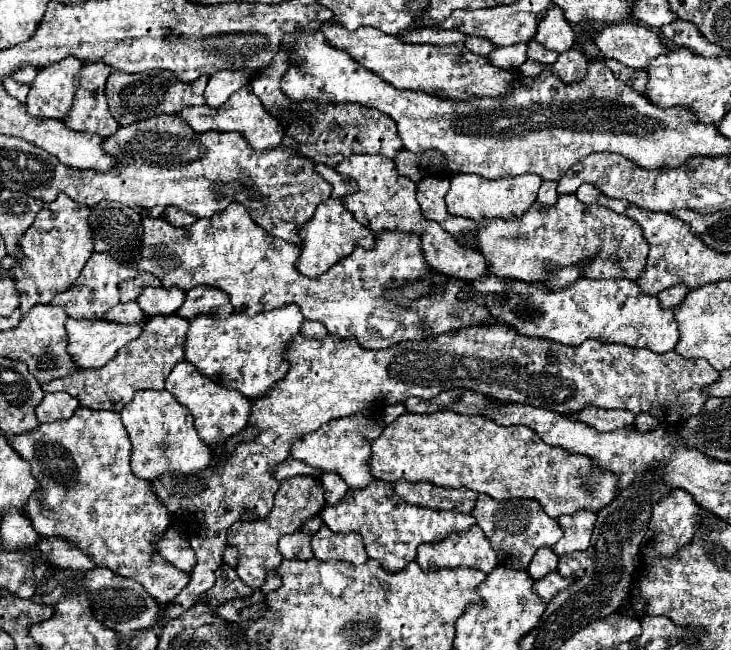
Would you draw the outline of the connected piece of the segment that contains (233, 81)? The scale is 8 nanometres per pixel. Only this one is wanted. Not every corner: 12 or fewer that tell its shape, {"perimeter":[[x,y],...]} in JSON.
{"perimeter":[[223,69],[209,77],[205,101],[221,107],[251,81],[251,71]]}

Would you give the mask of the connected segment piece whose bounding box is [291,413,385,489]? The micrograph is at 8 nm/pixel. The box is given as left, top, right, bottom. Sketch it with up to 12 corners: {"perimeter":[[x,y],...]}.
{"perimeter":[[355,413],[307,433],[291,457],[341,475],[351,489],[373,479],[371,441],[381,413]]}

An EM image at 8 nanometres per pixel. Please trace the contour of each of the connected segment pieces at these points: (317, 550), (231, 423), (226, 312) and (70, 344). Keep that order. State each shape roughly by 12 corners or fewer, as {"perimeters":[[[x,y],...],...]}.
{"perimeters":[[[325,525],[311,539],[315,559],[367,563],[359,533]],[[187,361],[165,389],[209,447],[241,433],[249,399]],[[211,287],[185,293],[175,315],[227,319],[233,313],[225,293]],[[67,319],[67,353],[99,369],[143,325]]]}

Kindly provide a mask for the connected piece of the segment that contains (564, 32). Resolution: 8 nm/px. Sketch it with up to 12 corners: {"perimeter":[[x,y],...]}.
{"perimeter":[[553,5],[535,41],[555,53],[573,47],[575,33]]}

